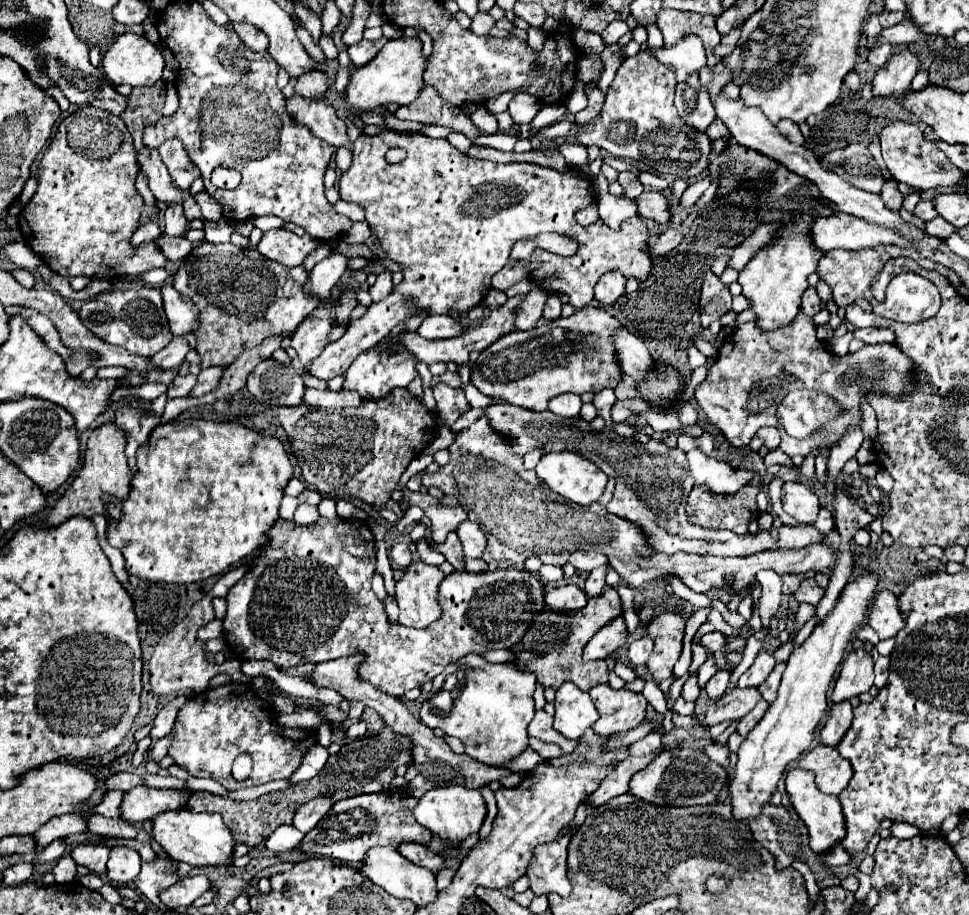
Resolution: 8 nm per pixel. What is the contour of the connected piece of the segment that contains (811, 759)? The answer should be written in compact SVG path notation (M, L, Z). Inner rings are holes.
M818 745L810 753L806 753L798 765L802 769L808 769L816 775L816 785L822 793L838 795L842 789L846 789L850 777L852 777L852 765L848 759L844 759L836 747Z

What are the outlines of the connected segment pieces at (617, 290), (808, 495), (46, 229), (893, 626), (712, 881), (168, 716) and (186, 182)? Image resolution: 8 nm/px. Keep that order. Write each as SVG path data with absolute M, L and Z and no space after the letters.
M608 271L596 283L594 299L604 305L610 305L610 303L616 303L616 299L624 293L626 293L626 277L620 271Z
M786 482L782 486L782 507L796 521L814 523L820 511L820 501L808 485Z
M80 107L62 119L38 165L38 189L18 217L24 241L66 279L94 279L120 265L136 251L130 239L144 209L144 199L134 185L138 169L132 135L122 119L94 107Z
M886 589L876 595L868 619L880 639L894 637L906 625L906 615L898 607L898 597Z
M712 875L712 877L708 877L708 881L706 881L706 889L712 891L714 895L722 893L722 891L728 889L728 887L730 887L730 879L724 879L724 877L718 877L718 875Z
M180 695L180 697L176 697L176 699L172 699L168 705L164 705L162 709L160 709L160 713L156 715L156 719L154 719L154 723L152 723L152 731L150 731L150 737L156 741L156 739L160 739L160 737L164 737L164 735L168 735L170 731L172 731L172 727L174 727L174 721L176 721L176 715L178 715L178 711L180 711L180 707L186 703L186 695Z
M168 139L158 147L158 151L162 155L162 161L168 167L174 185L182 191L188 191L192 181L200 177L200 169L190 159L184 143L180 143L180 139Z

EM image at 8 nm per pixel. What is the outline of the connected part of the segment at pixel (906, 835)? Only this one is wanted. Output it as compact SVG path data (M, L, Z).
M894 823L894 825L890 827L890 831L892 831L892 835L898 837L898 839L912 839L914 835L918 835L916 827L912 827L912 825L908 825L908 823Z

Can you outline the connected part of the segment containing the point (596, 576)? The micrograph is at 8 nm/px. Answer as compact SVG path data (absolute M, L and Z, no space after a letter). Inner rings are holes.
M602 565L602 567L594 569L594 571L588 575L586 585L584 585L584 591L586 591L588 597L596 597L596 595L600 595L600 593L604 591L604 587L606 587L604 577L606 577L606 573L608 573L608 568L609 565Z

